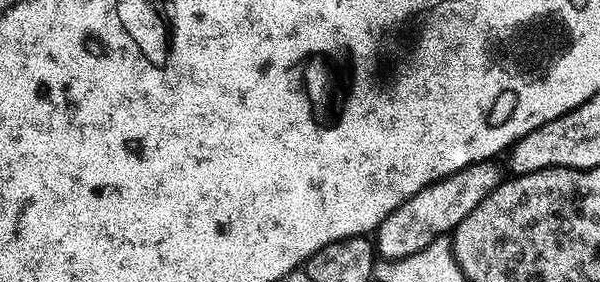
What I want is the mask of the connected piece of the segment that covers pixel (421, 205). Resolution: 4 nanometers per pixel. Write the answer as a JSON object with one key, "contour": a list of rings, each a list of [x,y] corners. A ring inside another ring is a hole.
{"contour":[[[496,161],[476,162],[451,176],[432,182],[427,188],[415,192],[387,220],[383,220],[375,231],[375,249],[384,259],[407,257],[431,244],[441,235],[448,235],[483,200],[503,181],[503,173]]]}

